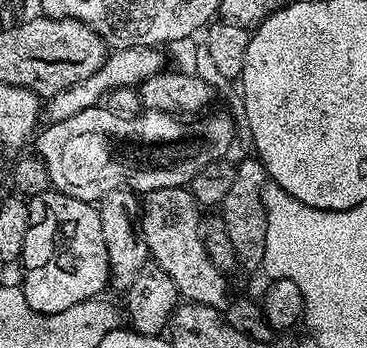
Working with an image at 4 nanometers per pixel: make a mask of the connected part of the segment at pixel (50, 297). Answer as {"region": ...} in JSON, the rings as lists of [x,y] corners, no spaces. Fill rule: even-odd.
{"region":[[[54,189],[34,196],[29,206],[34,222],[29,233],[25,233],[21,260],[25,301],[29,301],[37,313],[52,315],[69,309],[69,305],[102,296],[103,290],[108,290],[111,270],[98,206],[62,195]]]}

